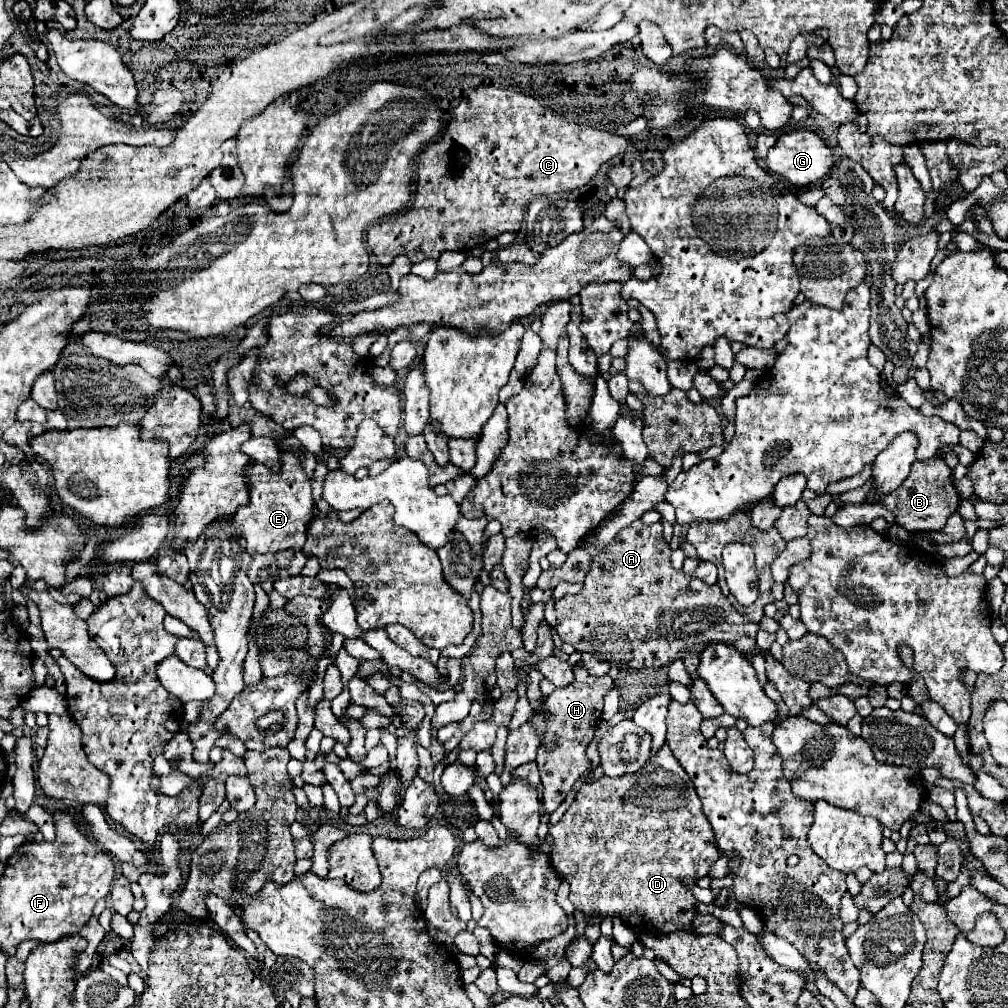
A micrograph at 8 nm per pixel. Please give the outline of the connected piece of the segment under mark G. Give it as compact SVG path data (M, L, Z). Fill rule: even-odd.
M800 130L800 132L780 136L778 142L770 148L770 152L766 156L766 164L768 164L770 172L784 176L790 184L794 184L798 188L806 188L830 174L830 170L834 168L834 156L832 156L830 148L814 132Z

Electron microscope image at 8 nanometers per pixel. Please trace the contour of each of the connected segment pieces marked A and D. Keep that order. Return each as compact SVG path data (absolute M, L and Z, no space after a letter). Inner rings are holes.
M640 520L632 522L628 528L622 528L614 540L606 546L606 552L602 556L596 556L588 574L586 574L586 580L584 580L584 590L576 596L566 596L562 598L560 602L556 602L556 614L558 614L558 626L556 626L556 632L560 634L562 642L568 642L572 644L576 650L582 650L582 652L596 652L596 658L598 656L604 656L604 660L608 660L612 666L616 666L618 670L638 670L638 668L660 668L664 664L672 664L676 658L682 658L682 654L692 648L696 648L698 644L704 644L704 642L712 642L712 640L718 640L718 642L730 642L738 652L744 652L744 654L754 654L758 648L754 646L754 636L758 632L758 624L750 622L746 616L740 616L736 612L736 608L730 604L730 600L722 594L720 586L714 584L714 586L708 586L704 584L700 578L696 576L690 576L690 574L684 574L684 572L676 572L670 564L670 546L668 542L664 542L664 536L662 536L662 522L656 522L656 524L644 524Z
M664 744L658 750L658 754L652 756L648 760L648 764L644 764L644 768L640 772L636 772L636 774L628 774L628 776L620 776L620 778L602 776L600 780L596 780L592 784L584 784L578 790L578 794L576 794L574 802L570 804L570 808L566 810L566 814L562 816L562 820L556 826L550 826L550 836L556 842L554 854L550 856L552 866L556 868L556 872L562 878L566 878L570 882L570 900L572 900L572 904L578 910L600 910L600 916L602 918L606 918L606 916L612 916L612 918L620 916L622 922L626 922L632 930L642 930L642 924L644 924L644 928L648 928L650 932L656 932L656 934L670 934L670 932L676 932L676 930L682 930L682 928L690 928L692 926L692 920L696 916L696 910L694 910L696 898L692 896L690 886L696 886L696 880L694 878L706 876L708 870L710 870L710 866L720 858L720 852L714 846L712 828L708 824L708 818L702 812L702 804L700 804L700 798L696 796L694 784L688 778L688 774L684 772L684 768L672 756L668 744Z

